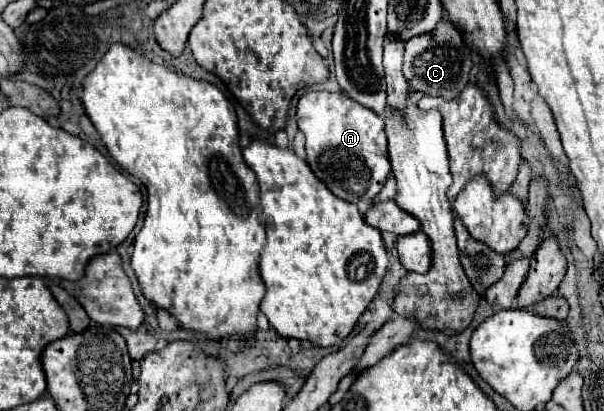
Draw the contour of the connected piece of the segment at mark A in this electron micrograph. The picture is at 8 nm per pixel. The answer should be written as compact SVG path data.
M311 91L297 103L297 125L305 135L307 165L333 195L349 203L375 199L391 173L383 115L343 93Z

